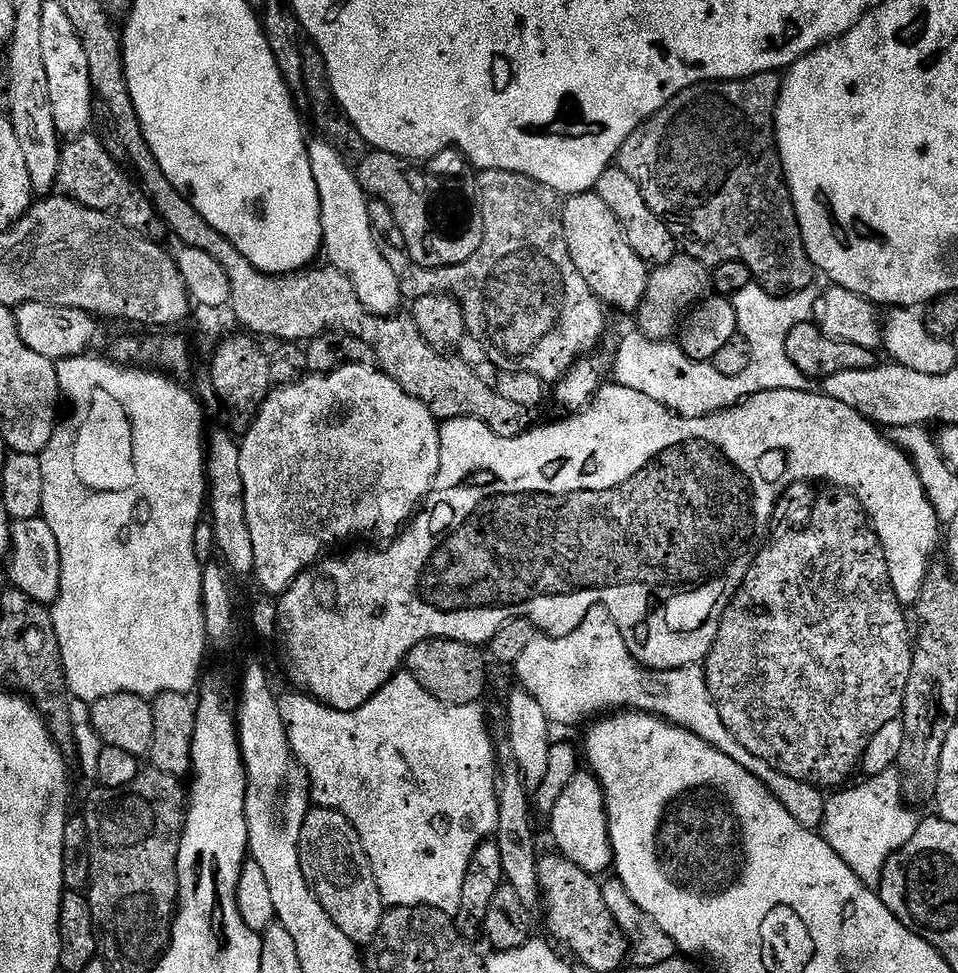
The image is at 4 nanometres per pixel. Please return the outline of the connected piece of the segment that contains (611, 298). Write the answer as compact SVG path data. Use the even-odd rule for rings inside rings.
M595 190L568 196L563 201L563 222L566 246L574 265L578 266L578 274L586 278L586 286L609 309L635 313L644 302L650 268L634 254L618 218L614 218L606 202L598 198Z

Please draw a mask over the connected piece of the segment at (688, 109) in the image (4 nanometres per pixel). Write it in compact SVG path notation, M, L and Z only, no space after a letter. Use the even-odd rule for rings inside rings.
M763 72L757 76L748 76L745 80L721 80L719 82L709 82L707 84L698 84L694 88L688 88L684 92L679 92L669 104L661 110L661 112L655 112L649 120L645 120L640 127L634 130L634 134L630 134L630 138L626 138L626 142L620 147L620 155L618 157L618 166L622 170L626 170L626 174L630 174L630 178L634 178L634 182L638 182L638 190L642 190L642 198L646 198L646 206L650 206L650 210L654 210L654 214L658 214L658 218L662 223L667 226L672 232L672 235L676 237L677 241L689 244L689 248L686 248L687 255L694 257L698 262L707 264L709 266L715 266L722 262L742 262L752 272L752 279L755 283L758 283L772 296L792 296L798 294L799 291L806 290L813 287L814 278L817 279L818 273L815 266L812 264L810 254L806 254L806 246L804 245L804 239L800 233L800 224L796 220L796 211L794 210L794 202L792 201L792 190L788 187L788 179L784 176L784 167L780 161L780 152L776 148L776 100L780 97L780 85L782 83L781 77L775 72Z

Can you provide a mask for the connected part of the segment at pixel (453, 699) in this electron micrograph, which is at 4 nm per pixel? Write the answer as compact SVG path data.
M427 640L410 650L406 668L418 678L418 682L422 682L427 692L434 694L434 698L447 704L475 704L483 701L484 687L488 684L487 663L485 653L475 644L457 640Z

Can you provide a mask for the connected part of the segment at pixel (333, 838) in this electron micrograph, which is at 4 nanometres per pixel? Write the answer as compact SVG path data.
M313 807L302 826L300 839L302 874L312 888L312 893L322 902L326 914L358 946L371 945L378 934L386 911L384 899L374 878L374 870L366 858L358 830L342 815L329 808Z

